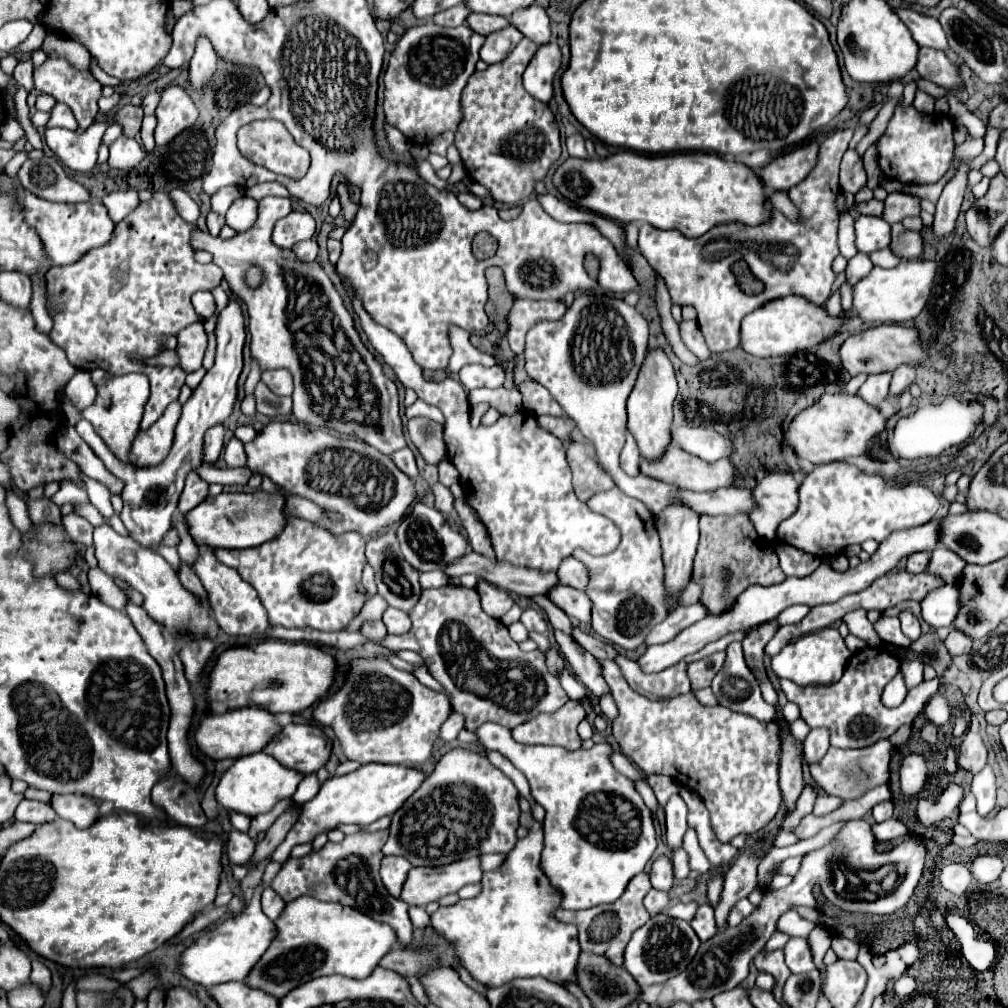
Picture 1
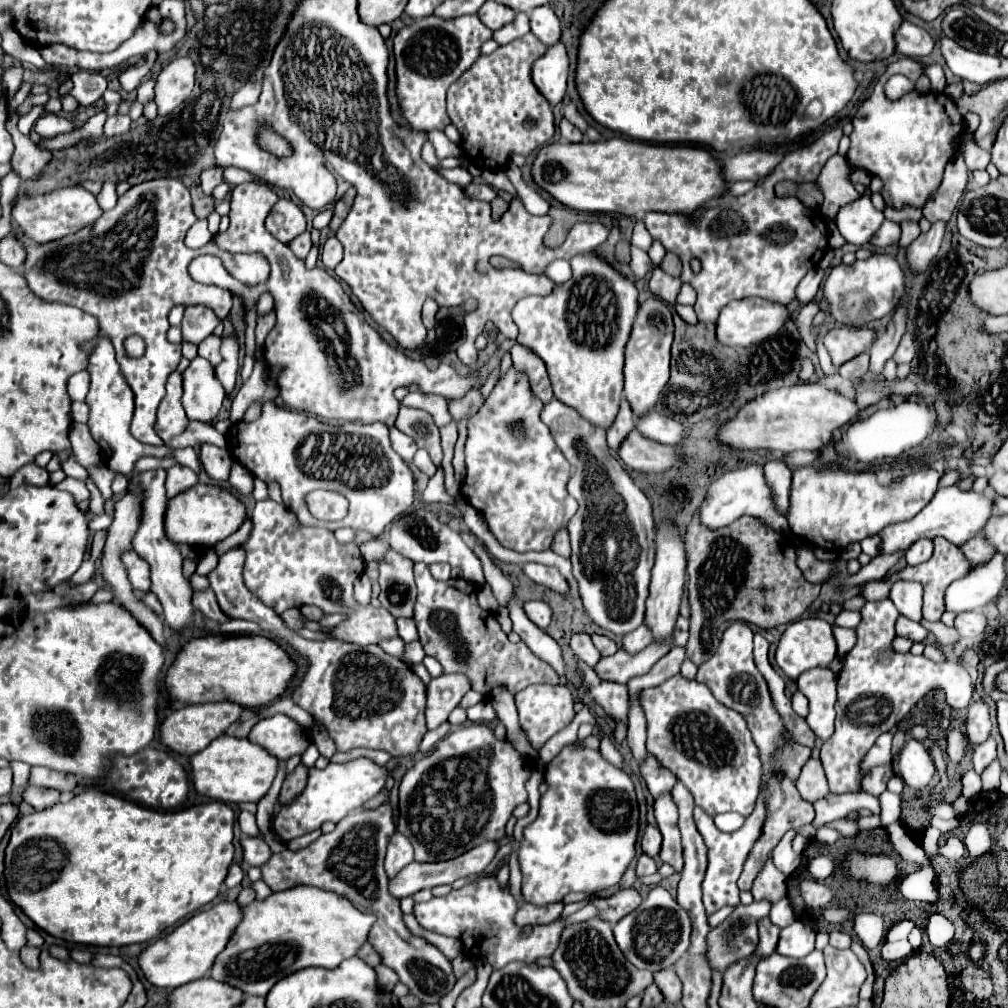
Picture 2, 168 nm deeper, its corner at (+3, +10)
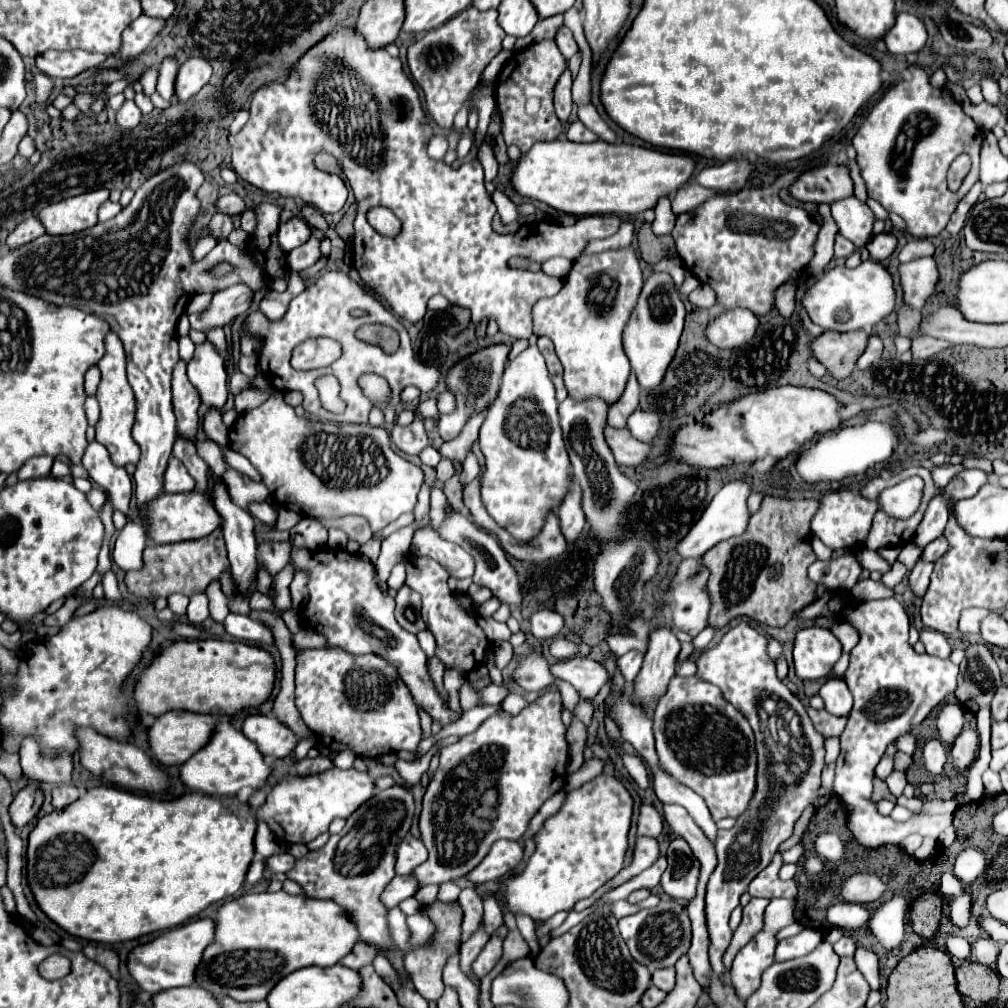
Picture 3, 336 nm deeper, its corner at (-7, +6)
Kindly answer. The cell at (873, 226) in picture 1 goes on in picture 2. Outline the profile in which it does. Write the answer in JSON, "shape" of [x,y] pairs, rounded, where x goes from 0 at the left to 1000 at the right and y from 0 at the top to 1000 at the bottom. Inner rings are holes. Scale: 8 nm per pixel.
{"shape":[[[855,194],[835,204],[831,214],[827,216],[835,236],[841,242],[849,242],[849,244],[861,242],[867,230],[873,226],[875,218],[877,218],[877,212],[865,204],[861,194]]]}

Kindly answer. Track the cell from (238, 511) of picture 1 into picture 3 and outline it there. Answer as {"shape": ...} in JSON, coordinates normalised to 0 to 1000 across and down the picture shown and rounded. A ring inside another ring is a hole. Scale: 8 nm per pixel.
{"shape":[[[194,486],[185,488],[185,490],[161,490],[155,498],[151,498],[151,510],[147,514],[151,514],[151,518],[147,518],[147,532],[155,540],[196,536],[220,524],[220,512],[212,502],[210,492],[198,490]]]}

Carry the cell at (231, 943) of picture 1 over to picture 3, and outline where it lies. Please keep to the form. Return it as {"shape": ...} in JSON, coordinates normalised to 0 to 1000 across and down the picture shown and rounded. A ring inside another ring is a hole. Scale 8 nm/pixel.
{"shape":[[[210,911],[190,913],[179,921],[171,921],[159,927],[157,931],[153,931],[143,938],[133,940],[127,948],[127,962],[131,970],[139,976],[139,980],[149,986],[157,986],[161,982],[179,978],[190,978],[192,964],[200,954],[202,942],[212,935],[212,931],[214,931],[214,915]]]}

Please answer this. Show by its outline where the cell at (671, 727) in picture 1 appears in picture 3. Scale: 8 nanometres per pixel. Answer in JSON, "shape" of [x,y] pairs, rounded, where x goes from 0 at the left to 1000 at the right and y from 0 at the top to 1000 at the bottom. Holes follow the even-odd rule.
{"shape":[[[669,671],[663,679],[661,688],[653,694],[649,706],[649,732],[651,732],[651,746],[655,758],[663,768],[667,768],[673,776],[687,782],[694,788],[706,808],[706,813],[712,815],[720,810],[732,812],[734,806],[742,804],[744,794],[750,786],[750,740],[748,740],[748,726],[742,720],[742,714],[714,688],[712,681],[698,677],[690,671],[677,673]]]}

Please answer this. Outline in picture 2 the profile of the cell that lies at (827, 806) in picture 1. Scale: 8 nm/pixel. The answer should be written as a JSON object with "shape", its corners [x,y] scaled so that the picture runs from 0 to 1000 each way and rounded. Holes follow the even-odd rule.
{"shape":[[[859,786],[821,788],[819,792],[808,796],[808,804],[810,804],[808,819],[815,819],[815,817],[821,817],[825,813],[837,812],[839,808],[853,804],[853,802],[861,802],[865,808],[873,808],[873,794],[859,788]]]}

